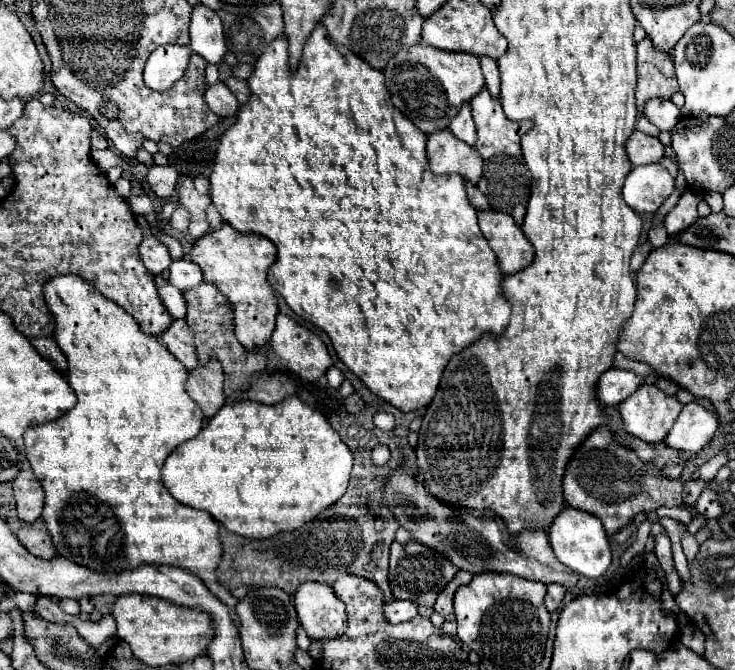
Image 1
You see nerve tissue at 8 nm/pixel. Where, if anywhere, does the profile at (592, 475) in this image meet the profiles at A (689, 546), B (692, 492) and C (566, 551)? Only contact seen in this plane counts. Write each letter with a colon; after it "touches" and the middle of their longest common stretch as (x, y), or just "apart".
A: apart
B: touches (682, 491)
C: touches (593, 515)

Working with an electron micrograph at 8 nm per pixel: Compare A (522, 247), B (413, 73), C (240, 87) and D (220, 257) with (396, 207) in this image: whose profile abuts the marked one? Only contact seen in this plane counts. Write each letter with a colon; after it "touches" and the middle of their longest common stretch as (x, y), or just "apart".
A: touches (489, 244)
B: touches (397, 107)
C: touches (250, 93)
D: touches (269, 241)

